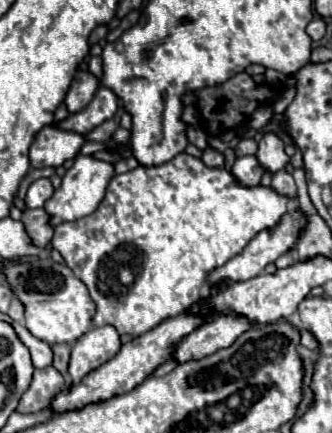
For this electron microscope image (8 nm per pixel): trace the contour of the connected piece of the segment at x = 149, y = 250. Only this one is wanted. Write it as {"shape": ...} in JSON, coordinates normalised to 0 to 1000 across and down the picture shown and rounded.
{"shape":[[[539,353],[527,367],[515,367],[515,372],[491,376],[491,381],[479,381],[479,386],[425,386],[425,381],[419,381],[419,386],[401,390],[401,395],[383,395],[383,400],[370,400],[370,404],[346,404],[346,409],[328,418],[322,446],[316,446],[310,464],[298,469],[298,478],[292,478],[274,497],[262,497],[262,501],[250,501],[250,506],[238,506],[238,510],[214,510],[214,515],[172,520],[172,524],[166,524],[166,561],[160,561],[160,552],[154,552],[154,566],[190,589],[196,607],[214,617],[214,626],[226,630],[226,640],[238,640],[238,644],[262,658],[268,681],[274,681],[274,691],[286,695],[286,709],[292,709],[292,714],[286,714],[286,727],[280,727],[280,737],[274,737],[274,741],[280,741],[280,755],[340,751],[340,755],[358,764],[358,774],[401,774],[401,778],[413,778],[413,774],[425,774],[425,769],[461,760],[467,751],[479,751],[479,741],[491,741],[491,737],[503,737],[503,732],[527,732],[527,727],[539,727],[545,718],[563,718],[563,714],[605,686],[611,663],[623,658],[630,630],[636,630],[642,621],[678,612],[678,607],[684,607],[690,598],[702,598],[714,584],[726,584],[732,570],[738,570],[780,533],[828,524],[828,520],[840,515],[840,501],[846,501],[864,483],[870,483],[870,460],[852,455],[852,450],[840,450],[840,446],[828,446],[816,432],[786,432],[786,427],[756,432],[756,436],[726,432],[690,395],[678,395],[678,390],[623,390],[605,367],[587,367],[587,363],[563,358],[563,353]]]}

